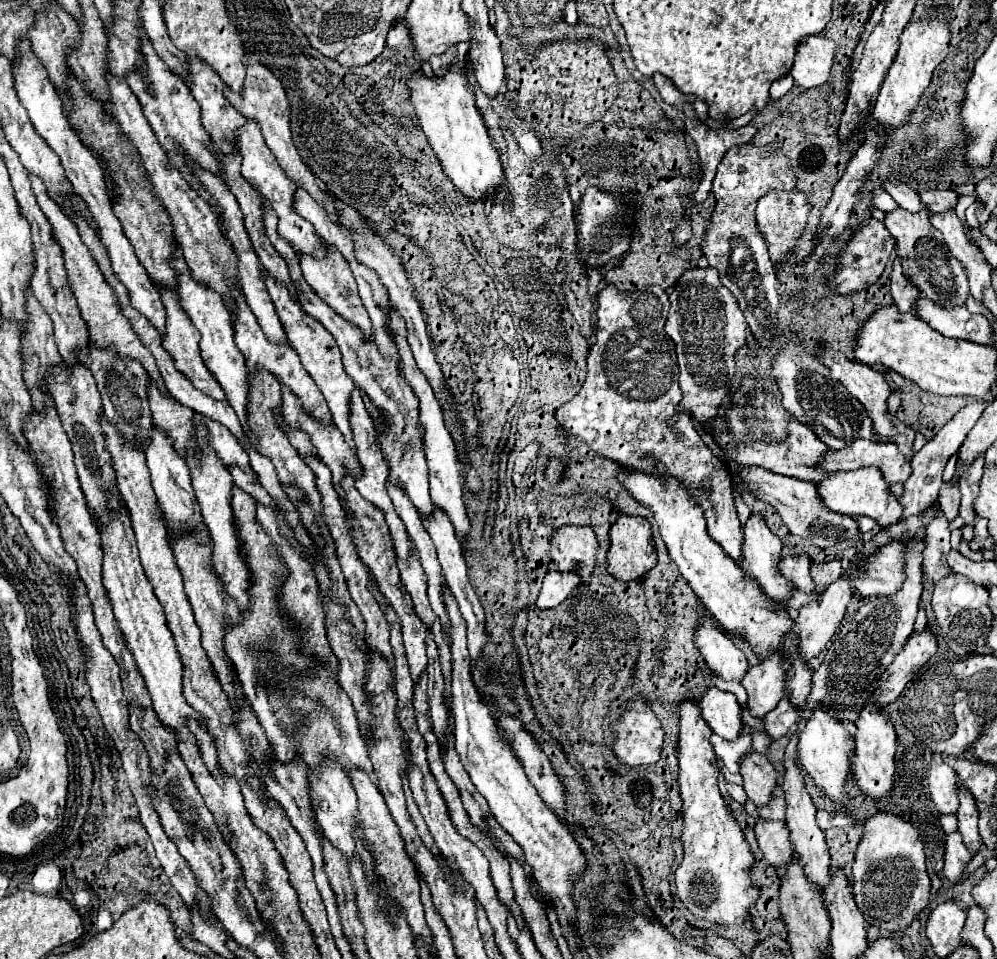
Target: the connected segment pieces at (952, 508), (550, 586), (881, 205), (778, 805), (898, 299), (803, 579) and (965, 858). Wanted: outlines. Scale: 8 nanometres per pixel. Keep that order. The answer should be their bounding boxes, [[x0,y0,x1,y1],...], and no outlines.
[[940,484,960,520],[536,570,580,608],[872,187,899,212],[758,798,786,820],[890,260,920,314],[778,554,814,592],[944,832,972,884]]

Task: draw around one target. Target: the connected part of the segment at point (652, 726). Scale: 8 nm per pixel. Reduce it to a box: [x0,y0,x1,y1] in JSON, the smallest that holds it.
[612,698,664,768]

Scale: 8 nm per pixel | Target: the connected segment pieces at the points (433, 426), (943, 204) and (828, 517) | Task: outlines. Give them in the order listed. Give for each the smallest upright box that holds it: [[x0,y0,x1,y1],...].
[[388,310,470,540],[920,190,958,212],[740,466,862,550]]

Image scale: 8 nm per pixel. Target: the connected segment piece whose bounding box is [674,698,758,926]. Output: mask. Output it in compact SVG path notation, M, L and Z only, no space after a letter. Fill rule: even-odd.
M686 698L680 704L680 792L682 792L682 814L684 814L684 860L674 872L676 896L678 900L696 916L708 922L718 922L724 926L738 924L750 912L750 906L758 898L758 890L752 886L750 866L754 856L740 826L736 824L728 804L724 802L718 778L720 770L716 766L716 752L710 742L714 734L704 718L700 716L700 706L694 698Z

